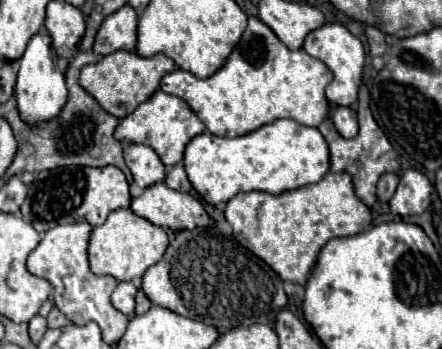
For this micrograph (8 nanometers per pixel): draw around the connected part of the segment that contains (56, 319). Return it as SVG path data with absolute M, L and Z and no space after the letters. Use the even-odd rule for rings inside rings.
M52 308L52 312L48 314L48 328L62 328L68 324L70 324L70 320L58 308Z

